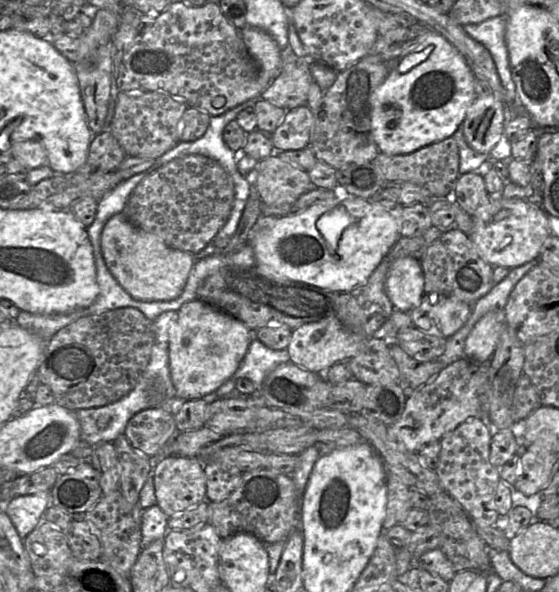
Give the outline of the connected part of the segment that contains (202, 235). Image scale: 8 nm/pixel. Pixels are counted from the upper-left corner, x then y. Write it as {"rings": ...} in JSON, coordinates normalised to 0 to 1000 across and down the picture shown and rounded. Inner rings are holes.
{"rings":[[[363,262],[315,267],[252,304],[220,360],[242,382],[283,399],[299,414],[349,429],[404,378],[419,341],[419,309],[385,270]]]}

